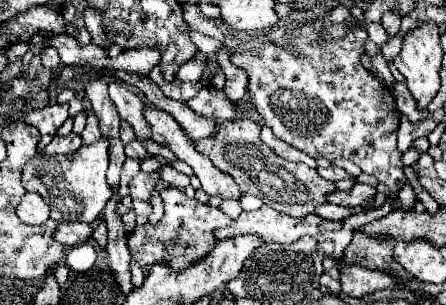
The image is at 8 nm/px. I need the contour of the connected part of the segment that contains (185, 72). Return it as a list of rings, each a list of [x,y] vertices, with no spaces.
[[[197,52],[189,62],[185,62],[179,68],[177,78],[179,80],[199,80],[205,72],[205,66],[207,66],[207,56],[203,52]]]

